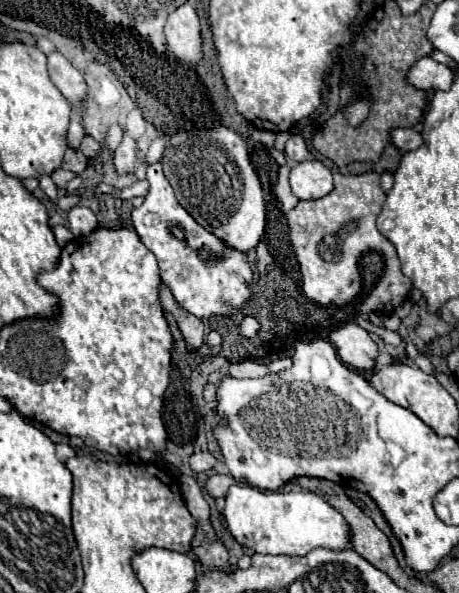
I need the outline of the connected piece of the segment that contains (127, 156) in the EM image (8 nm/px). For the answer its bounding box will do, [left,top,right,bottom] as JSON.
[115,130,139,176]

